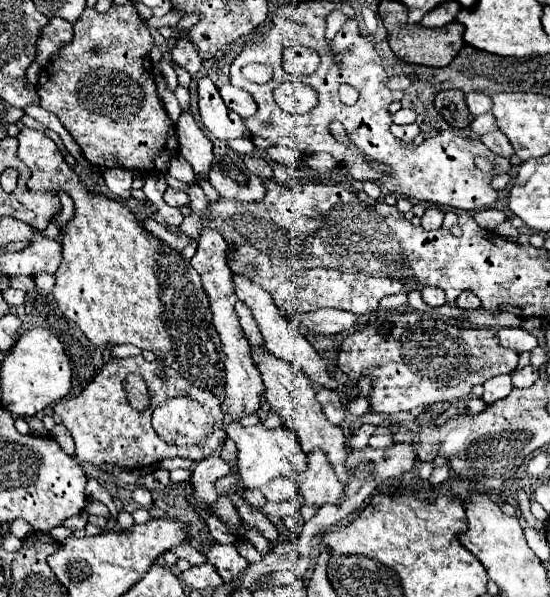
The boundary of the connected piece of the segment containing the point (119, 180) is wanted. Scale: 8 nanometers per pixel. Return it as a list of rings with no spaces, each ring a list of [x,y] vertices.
[[[108,168],[102,173],[105,184],[109,190],[121,198],[131,197],[131,185],[134,174],[123,168]]]

